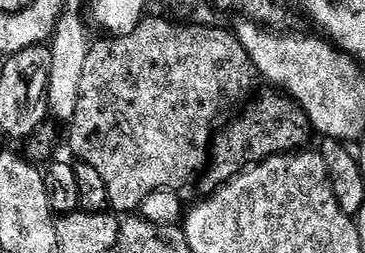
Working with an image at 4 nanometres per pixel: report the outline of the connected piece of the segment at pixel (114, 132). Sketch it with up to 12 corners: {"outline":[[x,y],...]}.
{"outline":[[221,25],[90,46],[69,147],[109,207],[202,174],[254,66]]}

